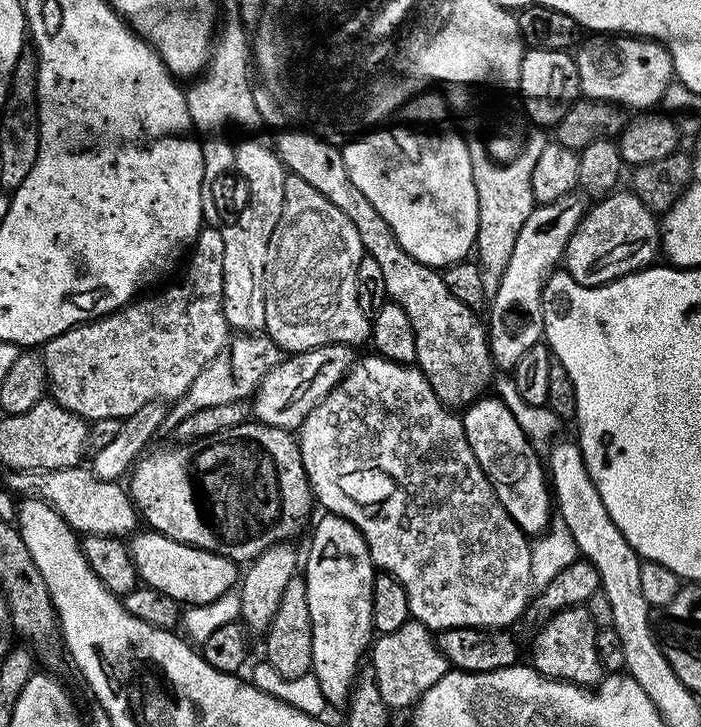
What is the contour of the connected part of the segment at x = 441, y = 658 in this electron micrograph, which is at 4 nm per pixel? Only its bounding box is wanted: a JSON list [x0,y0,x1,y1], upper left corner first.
[370,618,450,710]

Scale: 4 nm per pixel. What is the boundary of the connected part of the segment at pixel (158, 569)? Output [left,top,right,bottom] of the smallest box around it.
[130,530,242,606]

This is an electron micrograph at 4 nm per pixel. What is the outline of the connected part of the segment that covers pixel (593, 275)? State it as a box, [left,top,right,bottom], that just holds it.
[563,190,662,288]

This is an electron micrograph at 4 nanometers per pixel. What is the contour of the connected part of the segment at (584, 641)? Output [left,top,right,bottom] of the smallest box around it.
[531,606,606,686]

